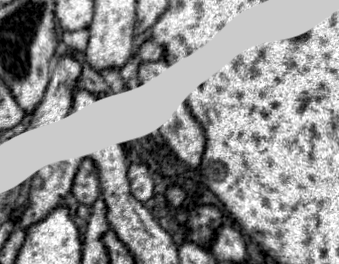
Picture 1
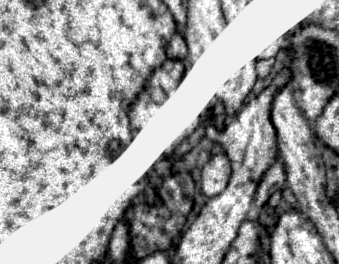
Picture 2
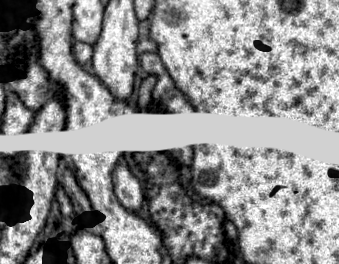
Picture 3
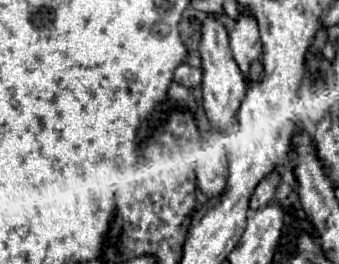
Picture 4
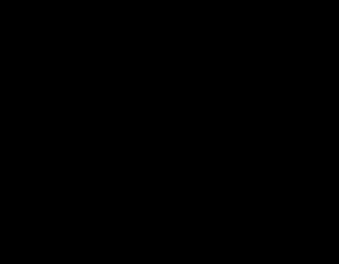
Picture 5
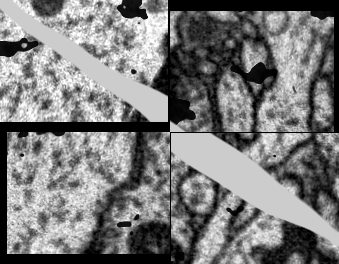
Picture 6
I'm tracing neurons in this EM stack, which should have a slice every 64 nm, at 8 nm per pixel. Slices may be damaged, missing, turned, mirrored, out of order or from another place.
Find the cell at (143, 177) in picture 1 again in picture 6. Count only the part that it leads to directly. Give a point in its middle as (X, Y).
(198, 193)

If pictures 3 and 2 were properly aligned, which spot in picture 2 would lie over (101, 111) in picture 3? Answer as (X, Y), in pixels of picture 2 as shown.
(248, 132)

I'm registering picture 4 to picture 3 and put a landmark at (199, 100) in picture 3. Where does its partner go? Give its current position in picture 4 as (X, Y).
(131, 114)

